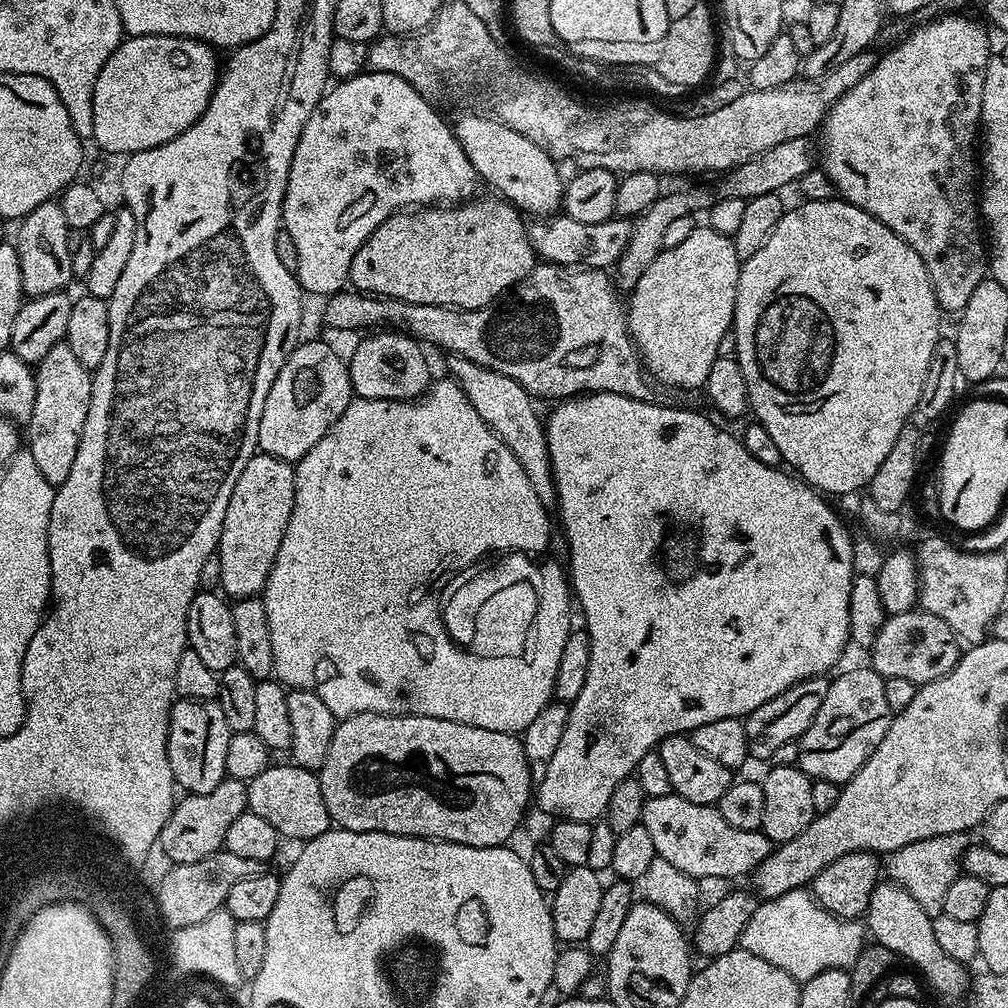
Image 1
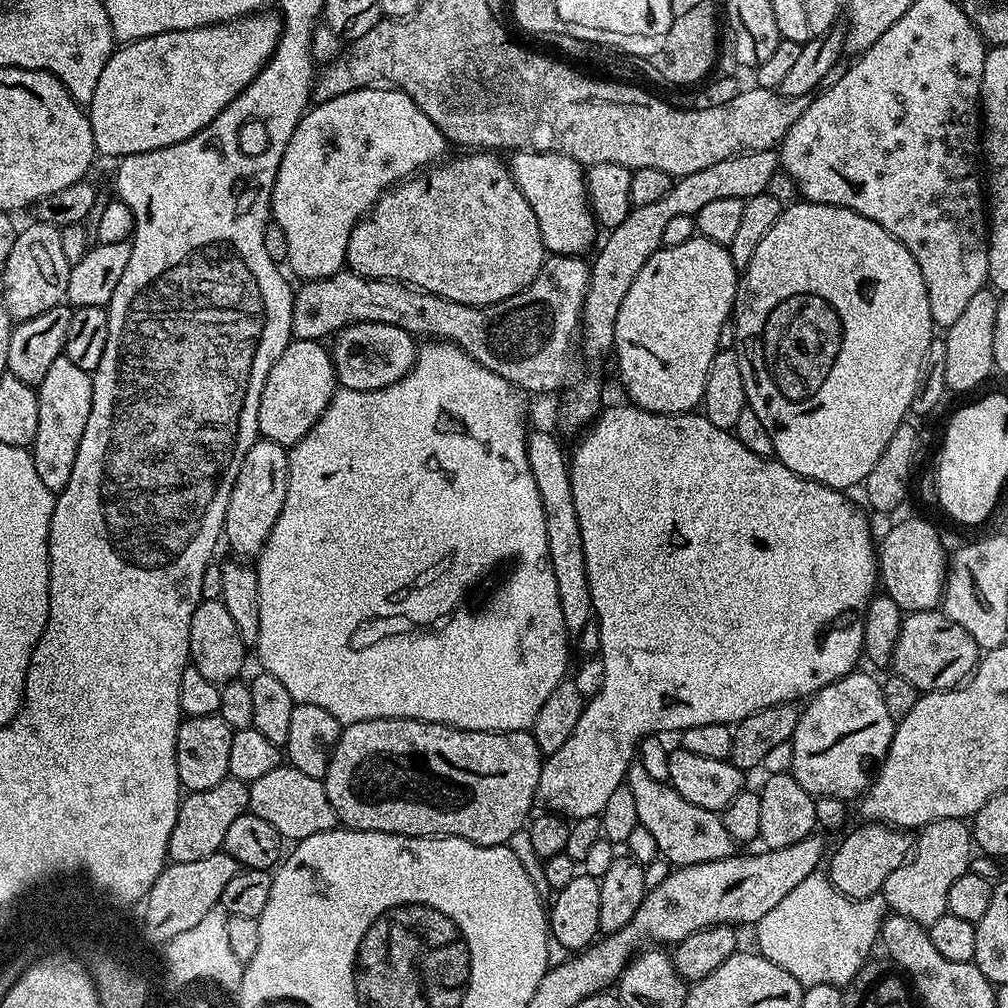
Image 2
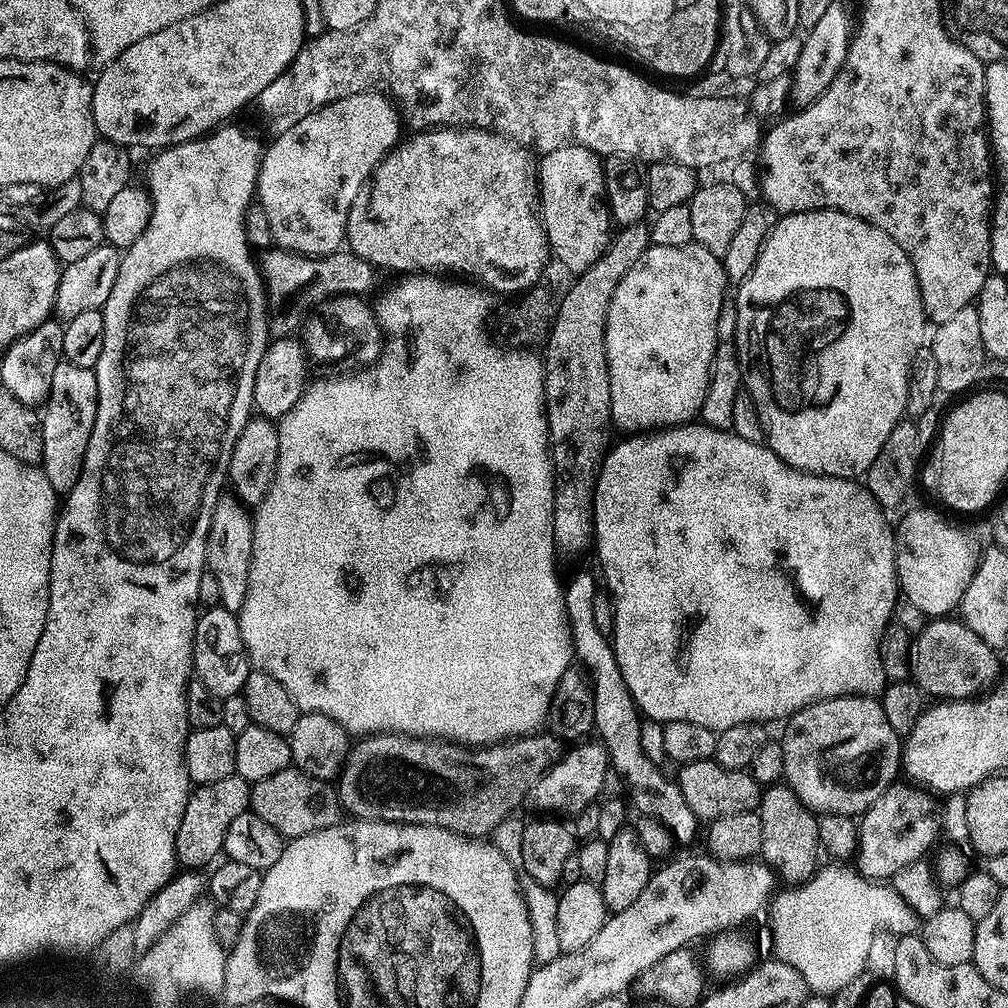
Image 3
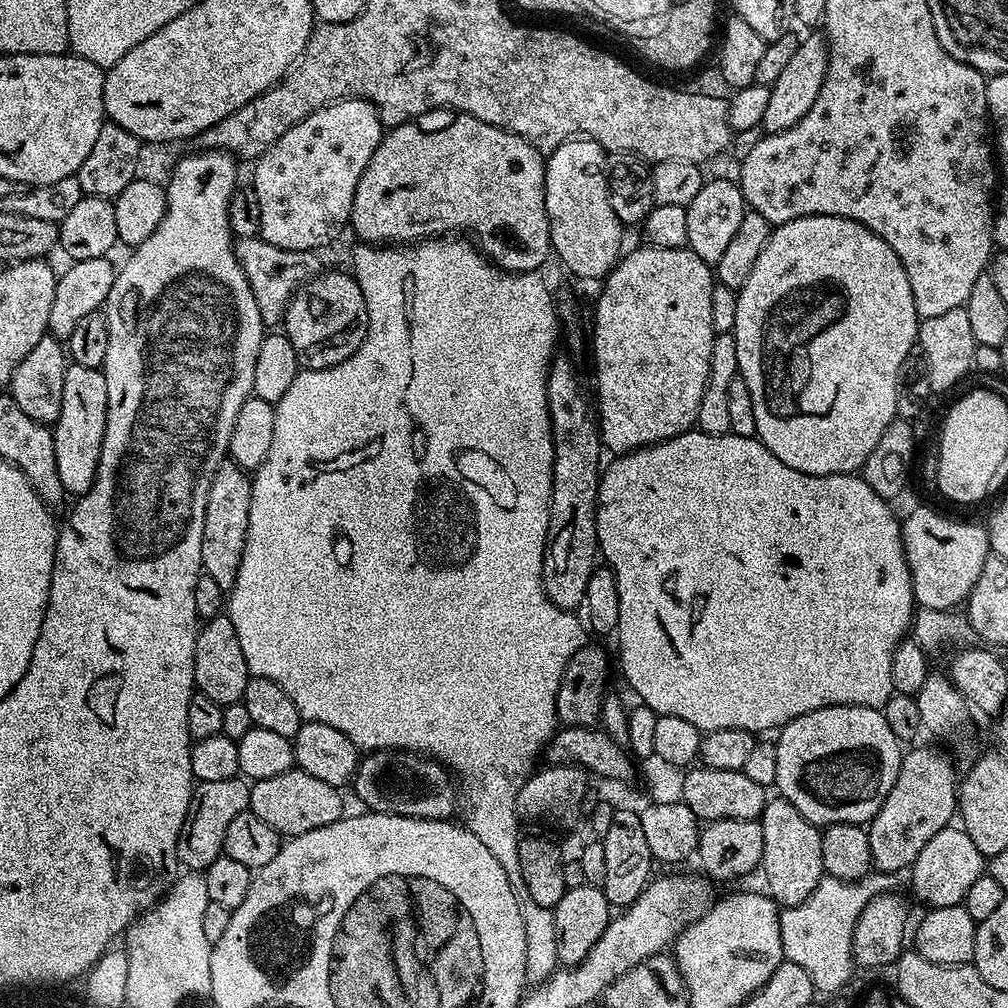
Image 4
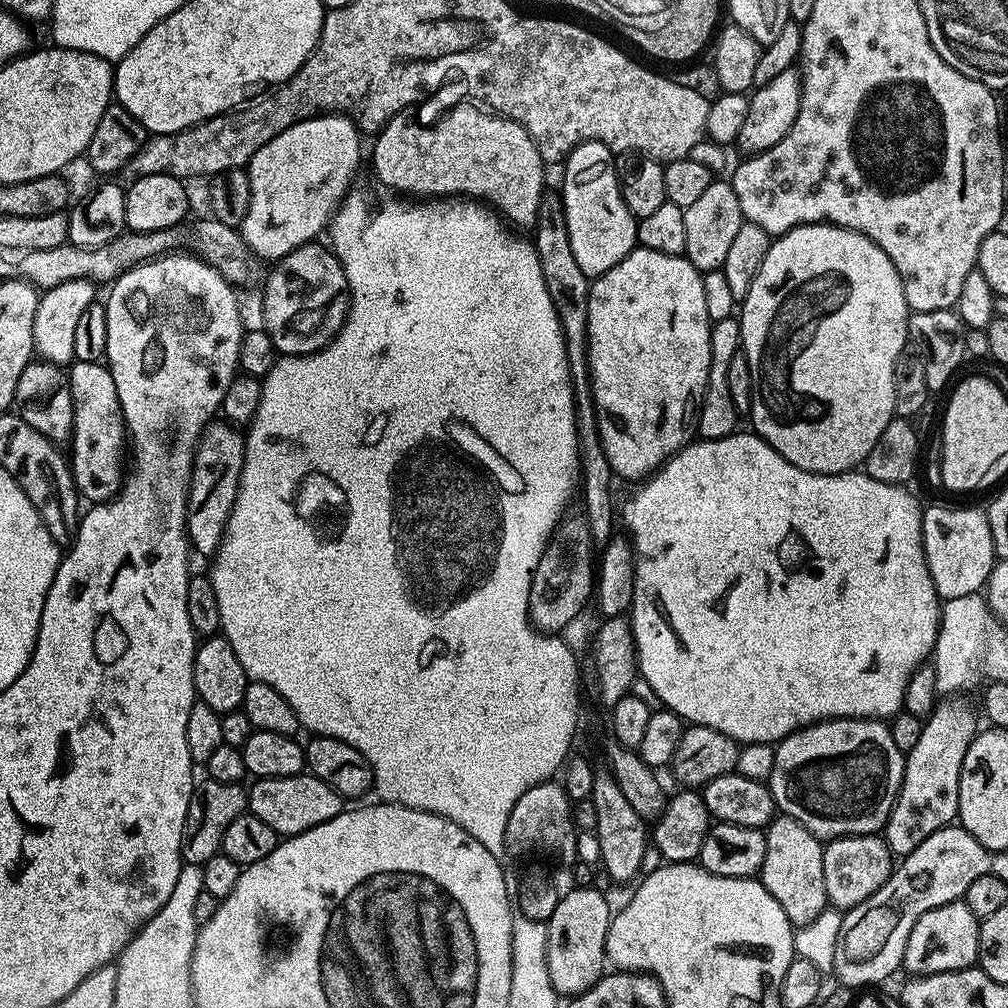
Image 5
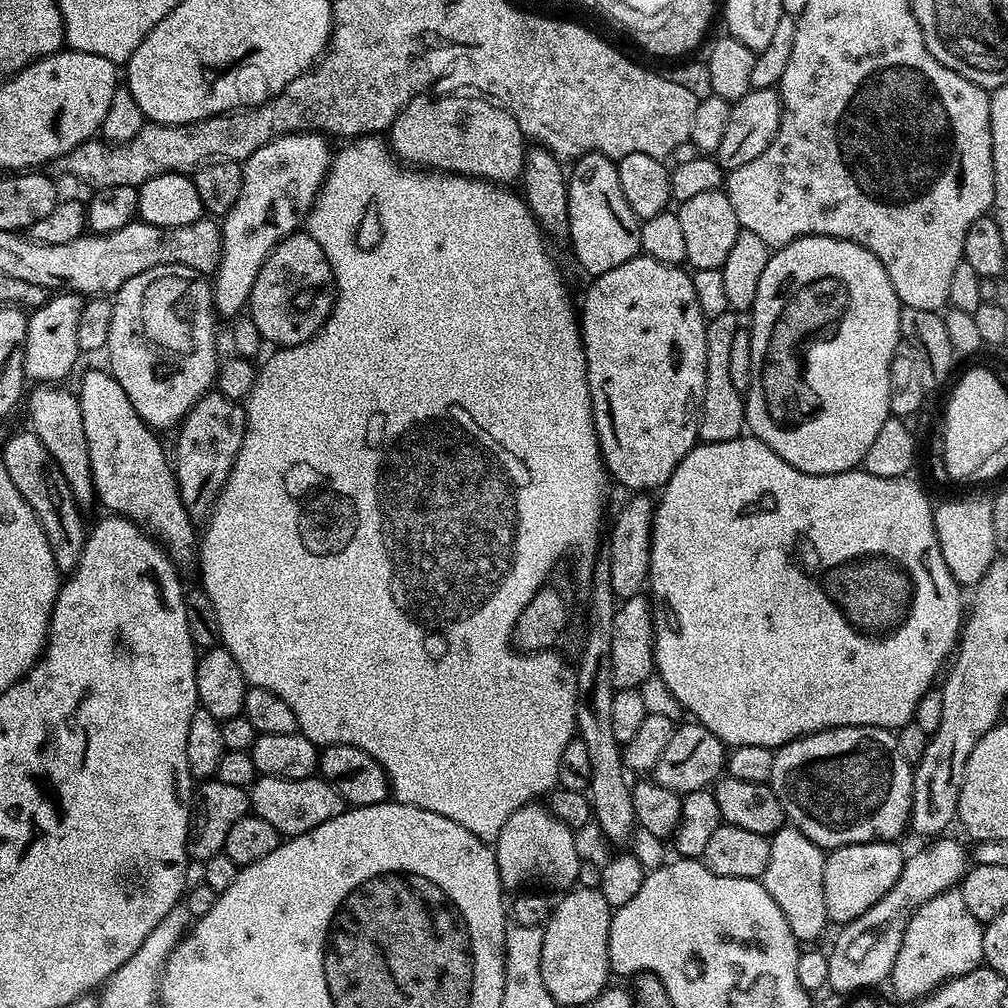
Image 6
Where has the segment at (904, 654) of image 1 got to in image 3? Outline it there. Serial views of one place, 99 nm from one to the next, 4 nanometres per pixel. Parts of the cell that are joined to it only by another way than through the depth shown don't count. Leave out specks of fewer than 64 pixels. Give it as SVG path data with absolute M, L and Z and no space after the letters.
M932 618L914 636L908 670L911 679L929 697L967 700L983 693L1001 675L997 653L959 618Z

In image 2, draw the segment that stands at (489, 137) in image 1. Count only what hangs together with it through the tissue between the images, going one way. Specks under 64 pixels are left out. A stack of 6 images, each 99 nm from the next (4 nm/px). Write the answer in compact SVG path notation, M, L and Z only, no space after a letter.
M523 150L517 151L513 160L510 160L510 167L512 176L516 180L516 184L522 190L522 194L526 198L526 202L530 202L530 210L534 210L534 218L538 218L538 230L542 234L542 242L544 243L545 253L554 256L580 256L584 251L591 246L595 245L596 232L598 233L598 225L595 216L592 214L592 207L588 204L588 191L586 190L586 182L584 181L585 169L578 163L572 156L563 156L560 152L525 152Z

